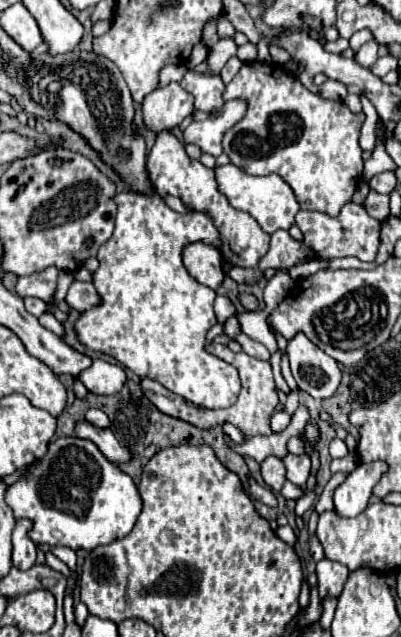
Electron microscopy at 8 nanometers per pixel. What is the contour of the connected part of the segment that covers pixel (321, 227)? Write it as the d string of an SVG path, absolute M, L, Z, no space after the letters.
M348 202L336 218L330 218L324 212L300 210L296 214L296 226L304 234L304 244L314 250L318 260L332 260L344 256L356 256L362 262L374 262L380 246L380 222L372 218L362 204Z

